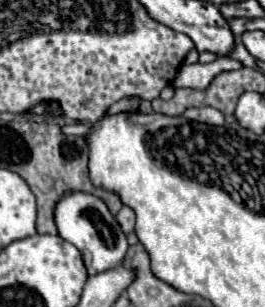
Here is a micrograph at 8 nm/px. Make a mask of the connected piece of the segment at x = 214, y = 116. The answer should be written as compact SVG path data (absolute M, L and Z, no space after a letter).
M203 106L203 108L187 108L183 112L185 118L189 120L197 120L197 122L203 122L203 124L213 124L213 126L223 126L225 118L219 110L211 108L211 106Z

